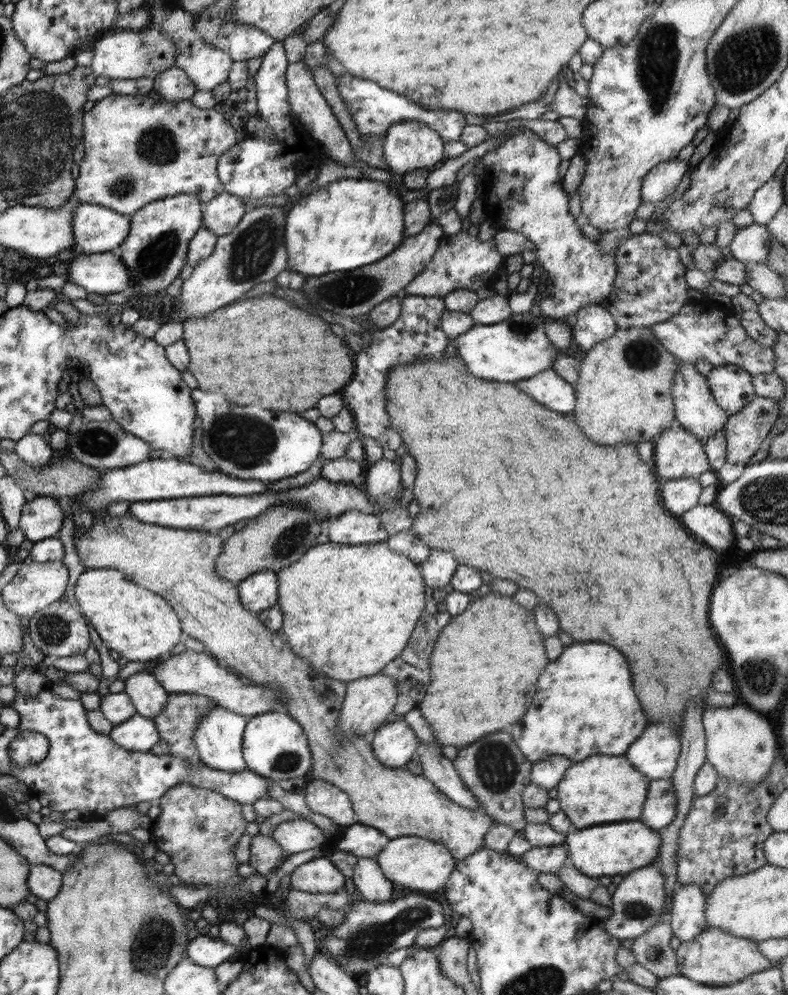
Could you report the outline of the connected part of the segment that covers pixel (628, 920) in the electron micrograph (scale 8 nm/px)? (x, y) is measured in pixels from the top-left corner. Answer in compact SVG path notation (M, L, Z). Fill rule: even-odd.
M648 865L632 872L620 882L616 892L611 896L610 908L614 911L612 916L604 918L602 927L606 929L609 936L621 941L636 939L642 934L650 931L660 921L660 915L666 907L666 888L664 888L664 875Z

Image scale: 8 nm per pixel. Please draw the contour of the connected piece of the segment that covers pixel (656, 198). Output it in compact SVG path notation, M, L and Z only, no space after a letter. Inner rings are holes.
M680 158L670 159L657 164L643 178L641 186L642 202L660 204L661 201L674 194L678 184L682 182L689 164Z

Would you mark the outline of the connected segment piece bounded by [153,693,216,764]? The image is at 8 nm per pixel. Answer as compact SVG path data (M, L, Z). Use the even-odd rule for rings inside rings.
M170 693L167 696L164 708L153 718L160 731L161 738L168 743L169 754L185 757L189 764L201 764L200 753L196 741L193 739L194 731L201 722L203 712L215 704L211 698L201 694Z

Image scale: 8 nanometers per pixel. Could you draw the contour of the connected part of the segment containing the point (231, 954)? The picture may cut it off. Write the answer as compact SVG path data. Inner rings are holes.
M203 932L190 940L186 954L194 964L208 968L216 968L223 962L241 955L237 953L236 947L222 941L220 938L209 937Z

